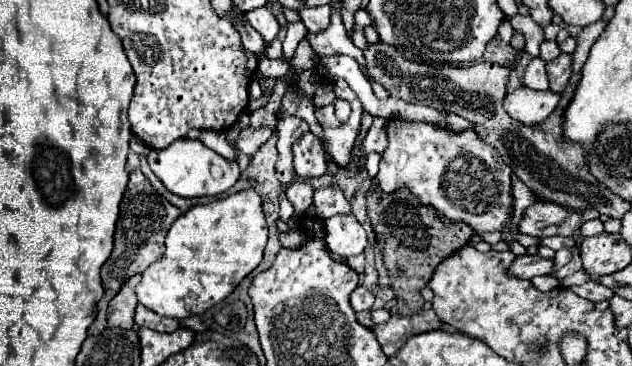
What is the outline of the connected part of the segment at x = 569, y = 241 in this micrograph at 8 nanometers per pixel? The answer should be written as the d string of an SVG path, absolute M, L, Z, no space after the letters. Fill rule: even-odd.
M553 236L540 239L540 246L546 246L554 251L557 251L561 248L568 247L571 248L576 244L573 237L562 237L562 236Z

